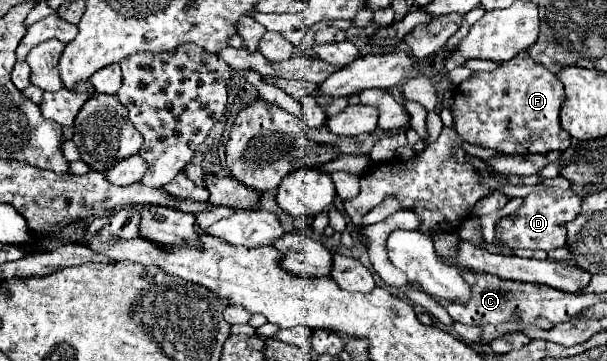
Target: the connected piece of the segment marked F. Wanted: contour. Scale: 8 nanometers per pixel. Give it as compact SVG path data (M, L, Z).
M522 51L514 59L500 63L496 71L476 73L454 89L454 129L464 141L504 155L564 151L570 147L570 135L558 121L562 101L566 101L566 95L558 77L530 61L530 55Z

